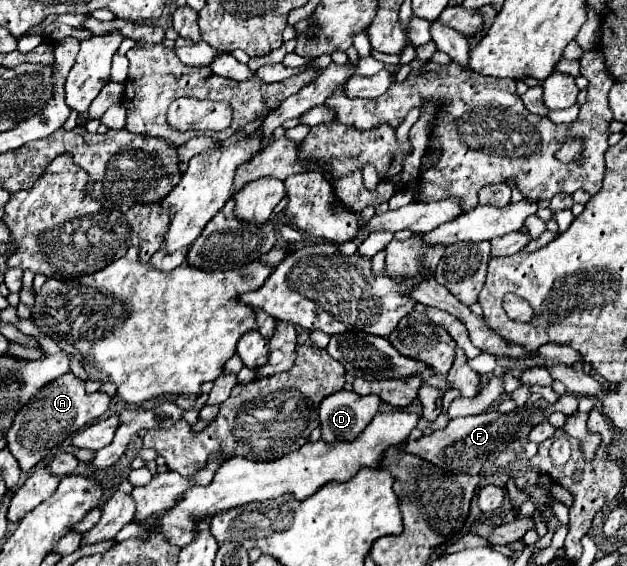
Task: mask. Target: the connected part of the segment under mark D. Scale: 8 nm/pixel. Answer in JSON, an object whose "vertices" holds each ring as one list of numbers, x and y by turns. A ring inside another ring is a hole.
{"vertices":[[335,392,319,404,319,428,323,442,355,440,379,412,377,394,361,396,355,392]]}

